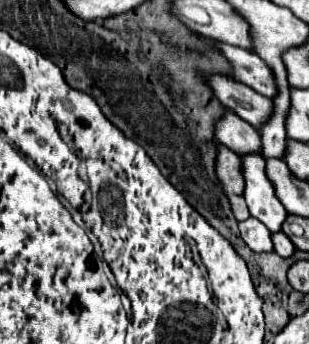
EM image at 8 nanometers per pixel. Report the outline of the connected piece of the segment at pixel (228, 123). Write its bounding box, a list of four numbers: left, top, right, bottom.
[214,110,260,154]

